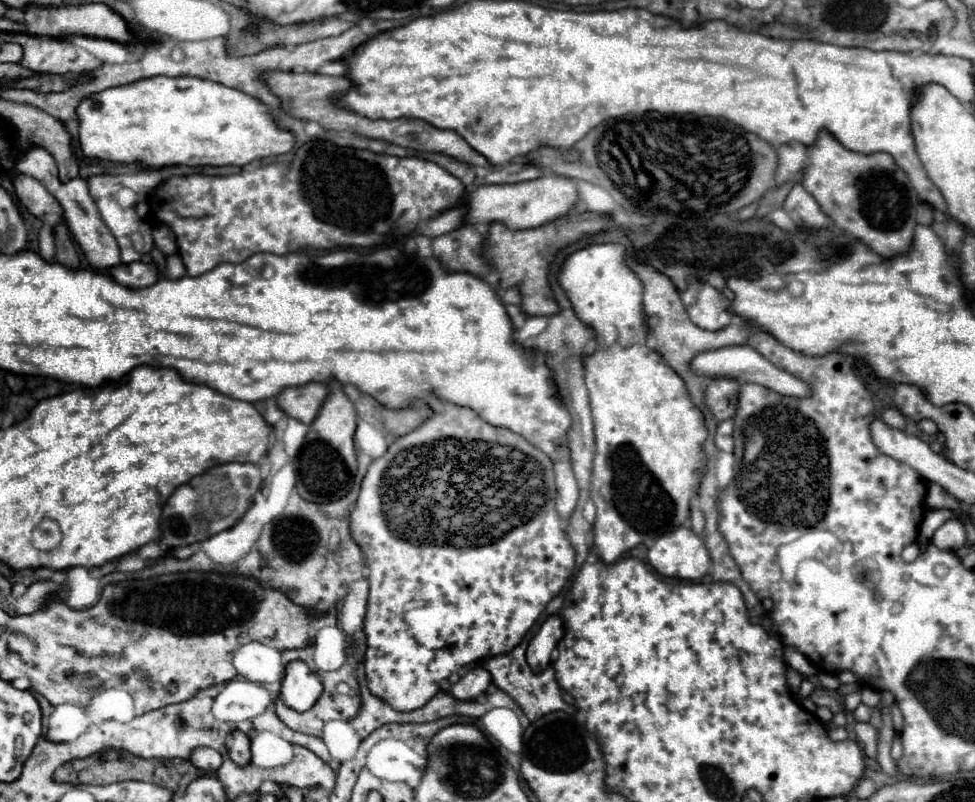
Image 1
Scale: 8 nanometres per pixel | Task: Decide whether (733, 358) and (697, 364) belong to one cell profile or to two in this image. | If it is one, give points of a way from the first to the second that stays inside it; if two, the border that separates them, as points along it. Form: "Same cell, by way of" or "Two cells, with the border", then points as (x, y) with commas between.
Same cell, by way of (715, 359)

